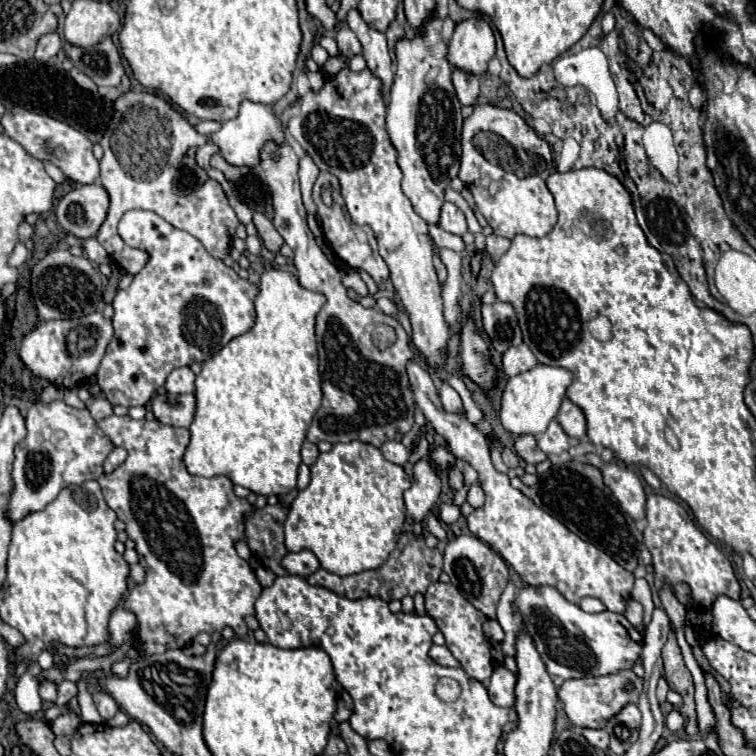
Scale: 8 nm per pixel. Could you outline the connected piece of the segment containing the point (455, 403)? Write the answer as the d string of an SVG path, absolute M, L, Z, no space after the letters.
M443 382L443 386L439 388L439 400L447 412L457 412L457 414L463 412L463 402L459 394L447 382Z

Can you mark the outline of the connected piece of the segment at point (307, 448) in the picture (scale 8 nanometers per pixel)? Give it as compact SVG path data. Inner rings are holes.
M305 442L303 448L301 448L301 458L303 458L303 462L305 462L307 466L313 466L315 460L317 460L317 456L319 456L317 446L311 444L311 442Z

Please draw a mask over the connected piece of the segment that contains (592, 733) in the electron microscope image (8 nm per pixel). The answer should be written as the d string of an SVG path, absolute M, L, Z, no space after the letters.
M585 728L583 730L583 736L589 744L593 744L595 748L599 750L607 750L609 746L609 734L605 730L591 730L591 728Z

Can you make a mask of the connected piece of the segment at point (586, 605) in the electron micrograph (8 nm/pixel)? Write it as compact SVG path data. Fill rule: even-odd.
M591 596L583 598L583 600L579 602L579 606L581 606L585 612L603 612L603 610L605 610L605 604L603 604L601 600L597 600L597 598L591 598Z

